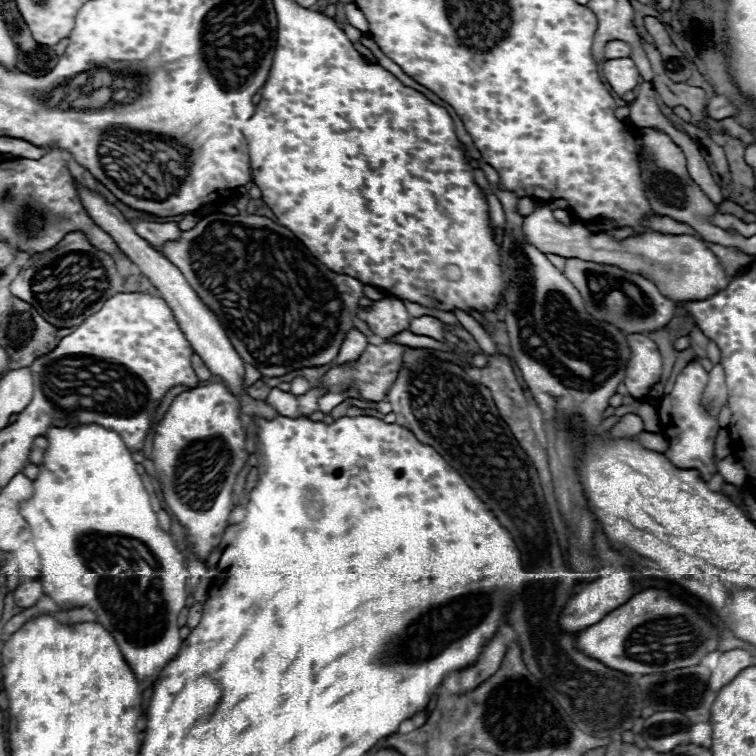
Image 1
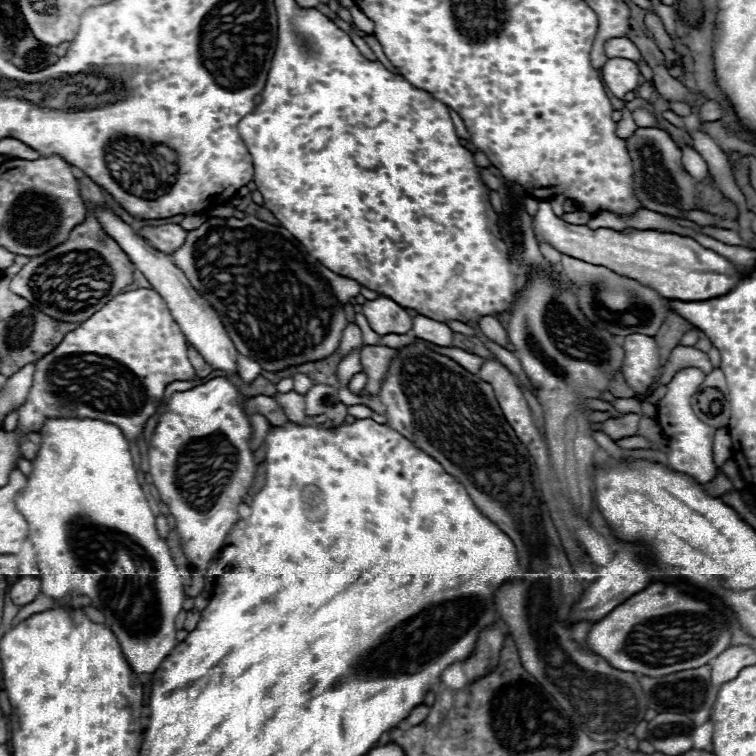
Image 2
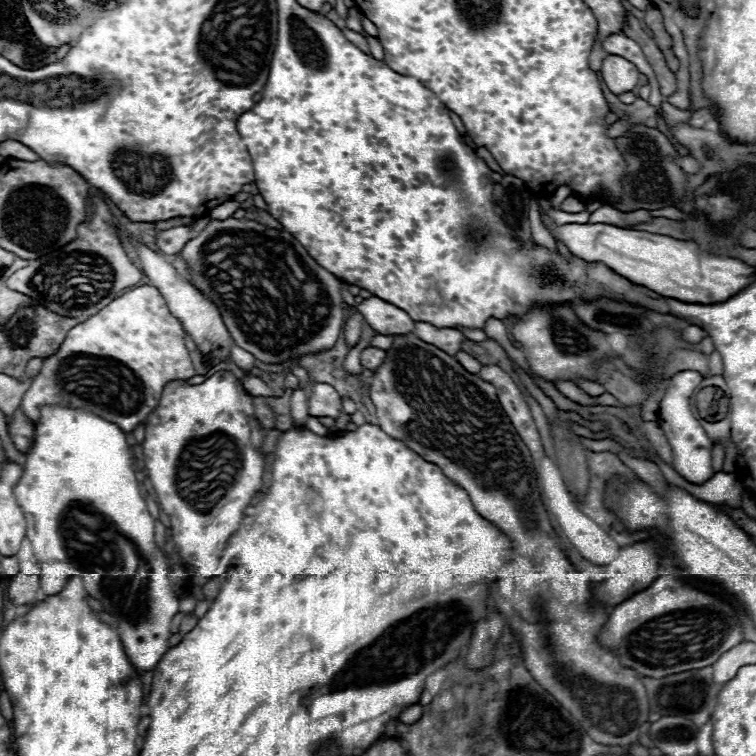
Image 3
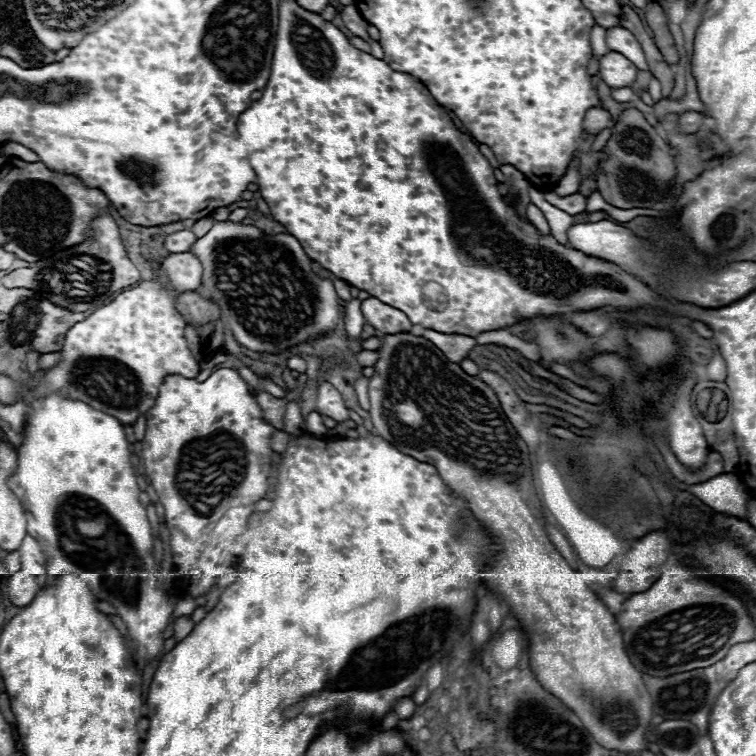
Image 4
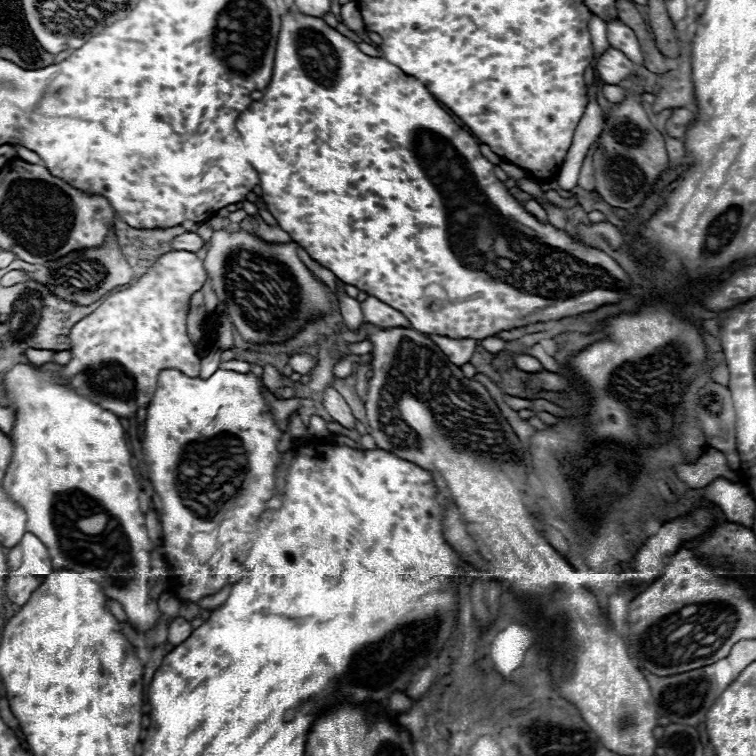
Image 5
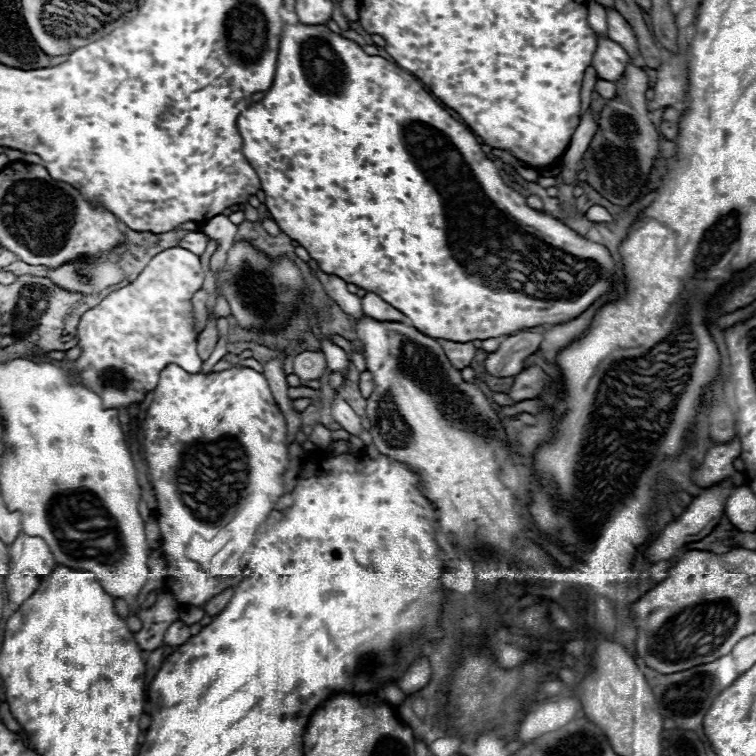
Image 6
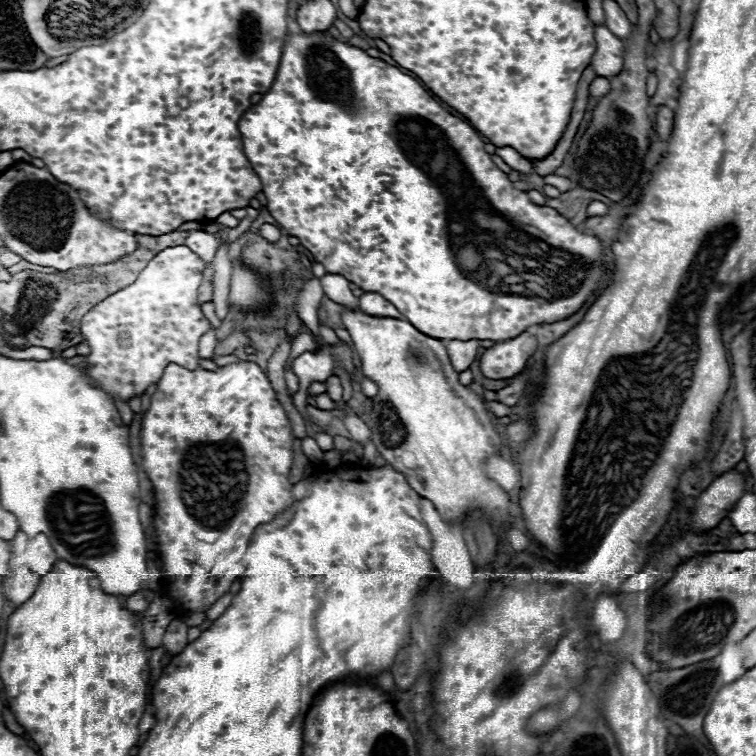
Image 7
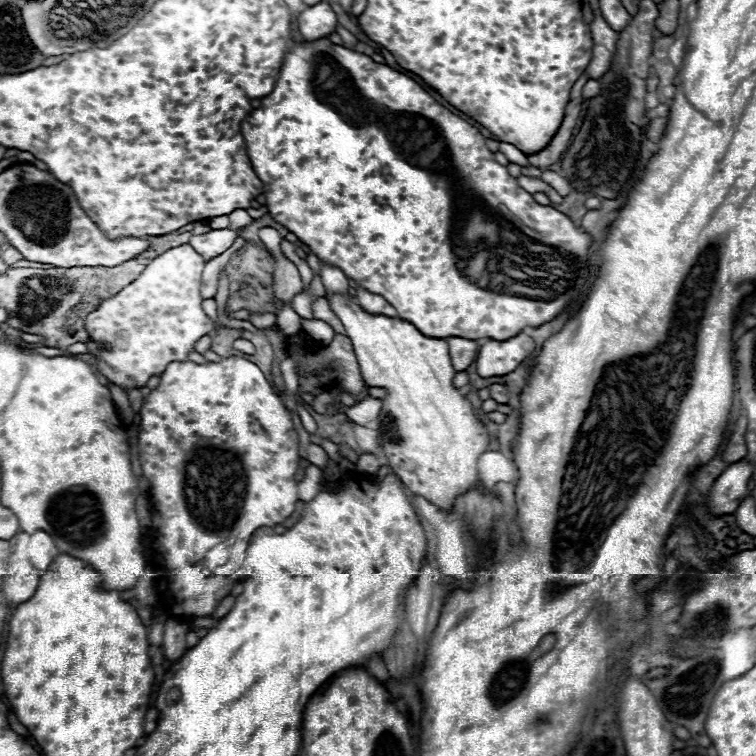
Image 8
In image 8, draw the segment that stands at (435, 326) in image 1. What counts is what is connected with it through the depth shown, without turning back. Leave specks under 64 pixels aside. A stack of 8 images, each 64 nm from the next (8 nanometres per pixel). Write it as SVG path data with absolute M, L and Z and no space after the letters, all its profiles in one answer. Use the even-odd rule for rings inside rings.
M450 338L448 340L450 346L450 358L452 358L452 366L456 368L456 372L466 370L478 352L478 342L476 340L466 340L466 338Z

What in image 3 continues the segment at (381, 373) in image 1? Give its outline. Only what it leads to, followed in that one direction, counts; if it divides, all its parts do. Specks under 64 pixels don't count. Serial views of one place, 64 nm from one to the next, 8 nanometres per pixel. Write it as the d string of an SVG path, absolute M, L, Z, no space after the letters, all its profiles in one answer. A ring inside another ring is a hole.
M368 346L366 350L362 350L362 356L360 356L362 366L372 370L372 372L376 372L378 366L382 366L384 358L386 358L386 350L380 350L380 348L374 348L374 346Z

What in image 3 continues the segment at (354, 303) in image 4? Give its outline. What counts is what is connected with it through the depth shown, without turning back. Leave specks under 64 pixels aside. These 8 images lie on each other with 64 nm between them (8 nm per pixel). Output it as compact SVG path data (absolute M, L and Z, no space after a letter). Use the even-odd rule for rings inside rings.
M358 312L352 314L352 316L346 320L344 336L346 336L346 344L348 344L348 346L356 346L358 338L360 338L360 322L362 322L362 316L360 316Z

